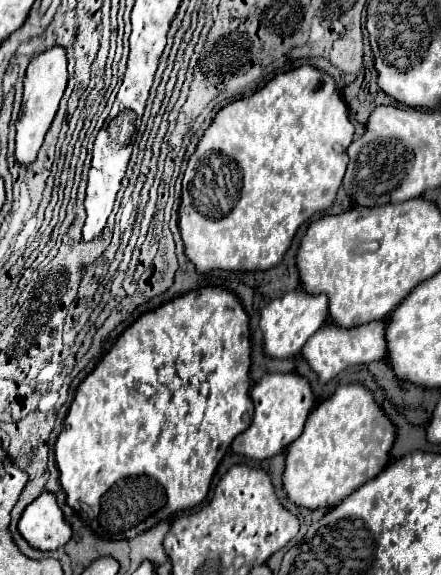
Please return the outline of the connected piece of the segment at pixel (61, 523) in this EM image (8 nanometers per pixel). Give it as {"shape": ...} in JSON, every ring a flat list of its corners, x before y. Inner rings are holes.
{"shape":[[41,493,19,519,19,533,23,539,41,551,55,551,69,543,73,531,63,511,57,507,55,495]]}

